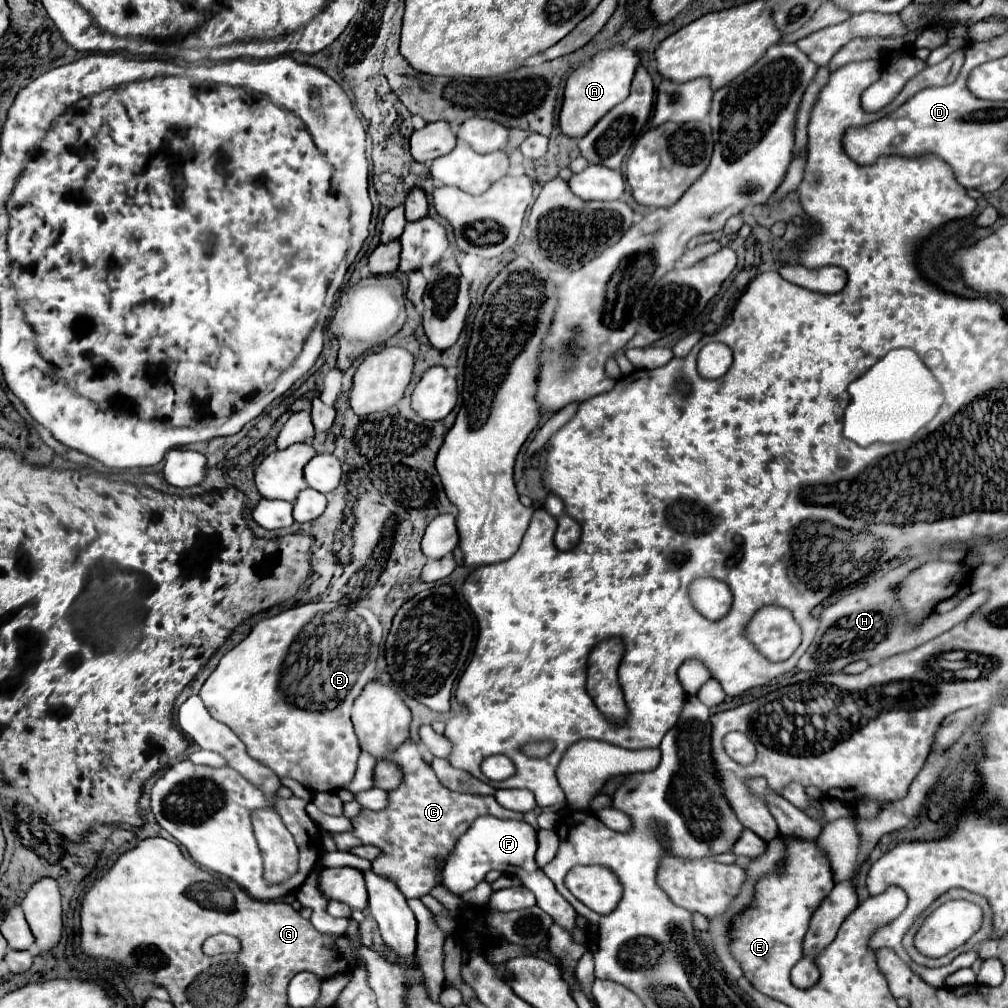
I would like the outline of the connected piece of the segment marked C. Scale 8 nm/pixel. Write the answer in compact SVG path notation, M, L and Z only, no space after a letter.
M406 741L400 749L396 749L390 761L398 763L404 771L400 787L390 791L390 805L384 811L364 809L352 821L352 833L334 833L334 839L340 851L350 851L360 845L380 847L382 857L372 863L374 873L396 883L396 887L406 899L422 897L438 885L438 859L448 857L458 837L470 827L470 823L478 815L496 815L500 819L524 819L522 813L504 809L494 795L468 795L444 787L432 767L422 759L414 741Z

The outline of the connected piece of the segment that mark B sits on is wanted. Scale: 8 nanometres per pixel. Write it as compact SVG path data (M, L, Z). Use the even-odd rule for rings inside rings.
M314 601L314 603L298 605L298 607L292 607L292 609L280 613L276 617L268 617L268 619L258 621L254 625L254 629L250 631L250 635L220 659L218 667L214 669L214 673L208 677L208 681L200 689L200 697L202 697L208 713L216 721L222 721L224 725L228 725L244 741L244 745L248 749L248 755L252 759L260 761L262 765L266 765L268 769L272 769L280 779L282 777L290 777L290 779L302 783L308 791L318 791L318 793L338 791L338 789L344 789L352 781L354 771L356 771L356 761L358 761L358 755L360 755L360 747L358 747L358 737L354 733L354 725L350 721L350 711L352 711L352 705L354 705L356 697L362 693L364 685L374 679L372 673L376 669L376 657L378 657L380 641L382 641L382 625L380 625L378 617L370 609L366 609L366 607L358 605L358 603L342 605L342 603Z

